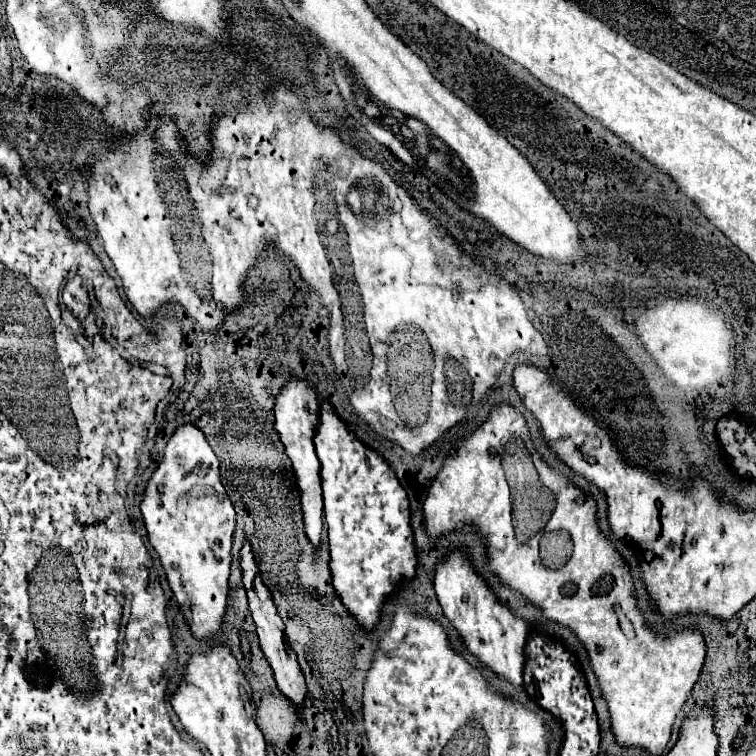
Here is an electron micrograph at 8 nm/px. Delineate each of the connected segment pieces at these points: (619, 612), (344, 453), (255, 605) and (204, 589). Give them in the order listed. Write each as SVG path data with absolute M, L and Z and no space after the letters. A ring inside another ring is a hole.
M508 403L494 407L488 413L488 419L480 427L476 427L470 435L462 437L454 445L454 449L448 453L448 457L444 461L444 467L436 475L436 479L428 491L428 497L424 501L424 519L426 519L428 535L432 541L436 541L456 529L462 529L466 525L476 525L476 529L488 541L488 557L490 557L492 571L496 571L496 575L506 585L510 585L512 589L518 589L530 603L540 605L544 611L544 617L552 619L556 623L568 625L578 635L578 639L584 643L590 663L592 663L592 669L598 677L600 689L608 703L608 709L612 715L612 731L616 733L618 743L646 747L652 755L662 755L666 749L666 743L670 739L674 719L678 715L680 707L684 705L684 701L688 699L688 695L700 675L704 655L706 655L704 637L696 629L676 631L668 637L668 635L660 635L656 629L646 625L642 611L636 605L636 593L634 593L630 565L626 563L626 559L618 553L618 549L606 539L606 535L598 527L596 501L578 503L582 489L572 485L564 475L560 475L556 469L552 469L552 465L542 461L540 453L533 446L530 429L526 427L526 419L520 417L520 411ZM514 435L522 437L522 441L526 443L526 449L534 455L534 465L538 469L540 481L556 497L556 509L554 509L554 513L550 513L552 519L546 523L542 521L542 517L530 517L528 509L516 509L512 513L510 491L508 491L508 483L506 483L504 469L502 469L502 451ZM554 529L566 529L570 535L552 533ZM572 541L574 541L574 553L566 563L566 557L570 553L568 543L572 543Z
M326 399L318 409L314 443L322 463L320 475L330 537L332 583L344 607L362 627L372 629L380 619L384 601L396 591L398 581L402 577L412 579L416 573L418 557L410 525L408 493L386 459L364 445Z
M244 541L242 549L240 549L240 569L242 569L242 583L248 595L248 603L250 603L250 615L256 623L256 633L260 637L260 647L268 659L268 663L274 669L274 677L278 683L278 689L294 703L302 703L306 697L306 683L304 683L304 675L300 671L300 665L296 661L296 653L288 647L288 641L284 639L284 623L276 611L276 603L272 603L272 593L268 591L268 587L264 587L264 581L260 579L260 571L256 567L254 555L252 555L252 547L248 541Z
M186 423L176 427L174 435L166 443L164 459L158 463L156 471L152 473L150 481L144 487L140 511L144 515L148 541L160 555L160 563L166 571L170 589L174 591L180 609L186 613L190 631L194 633L196 639L208 639L210 635L220 631L222 615L226 611L228 575L232 561L230 551L232 551L232 533L236 527L236 513L220 481L218 459L196 425Z

